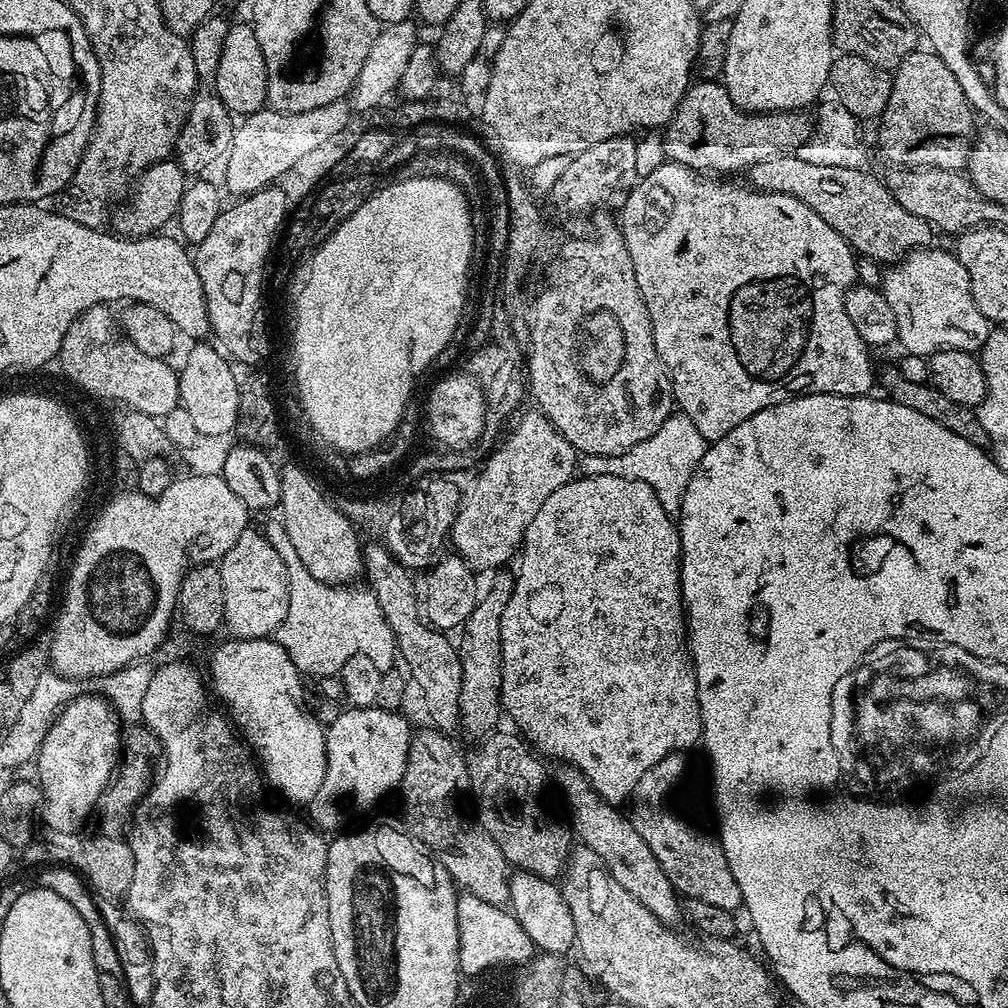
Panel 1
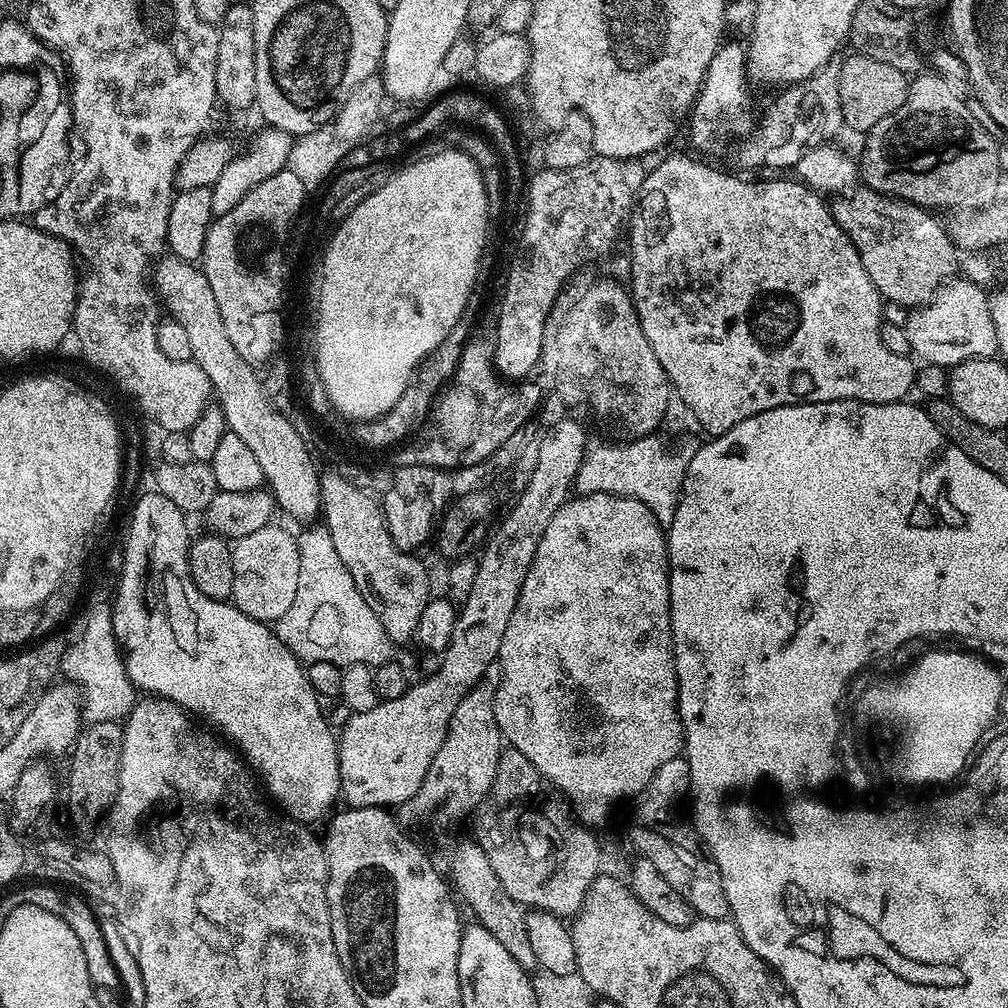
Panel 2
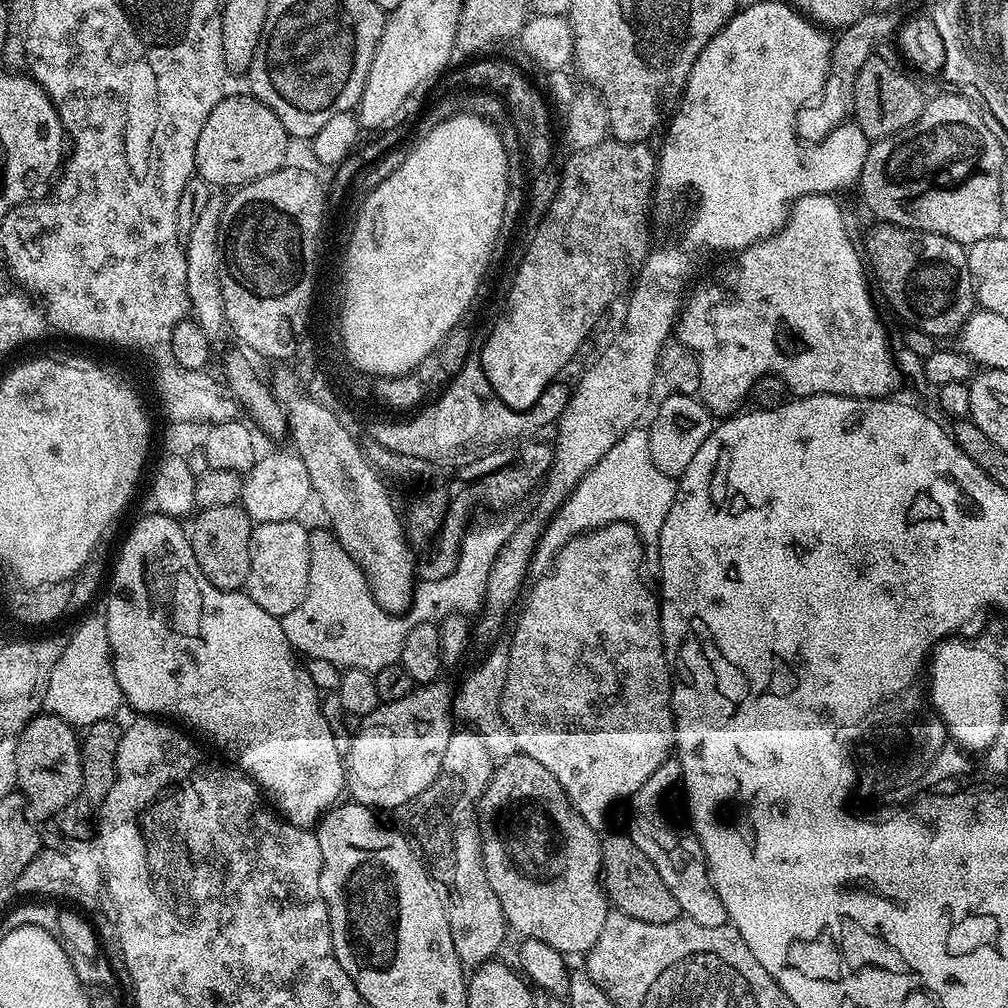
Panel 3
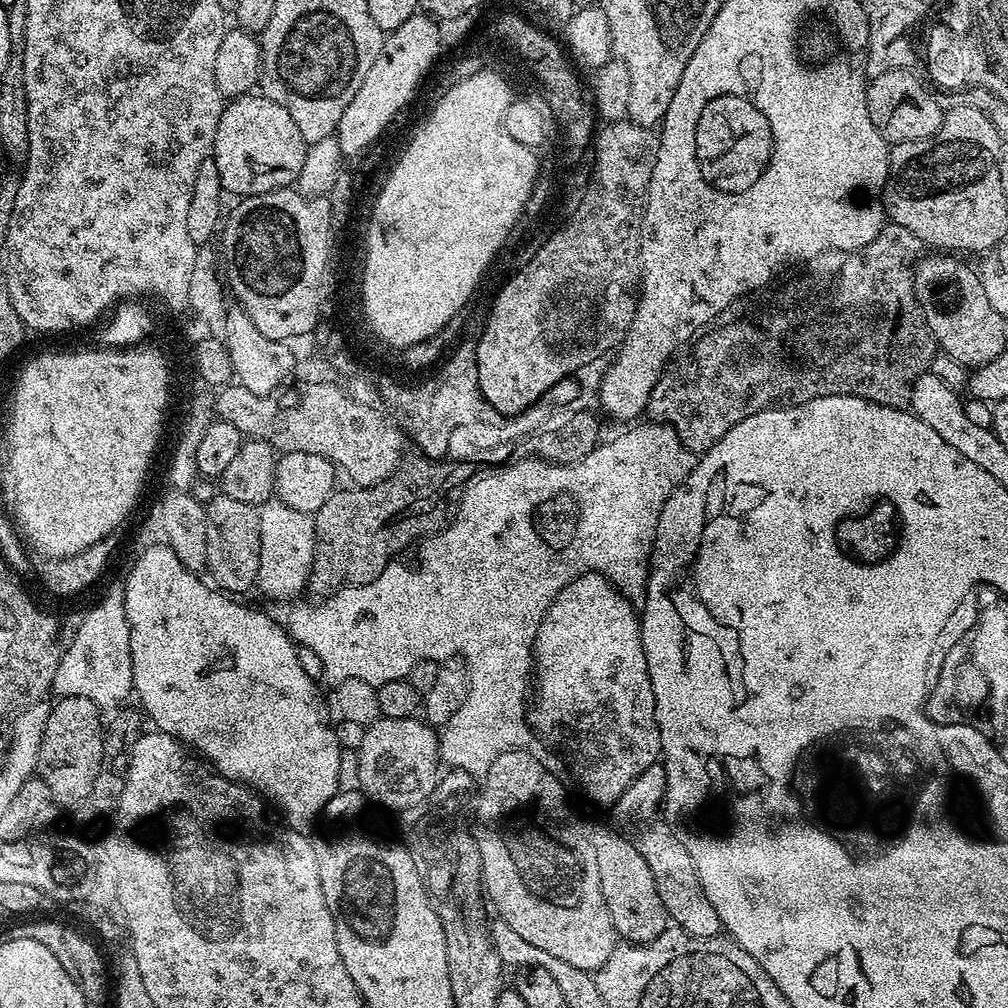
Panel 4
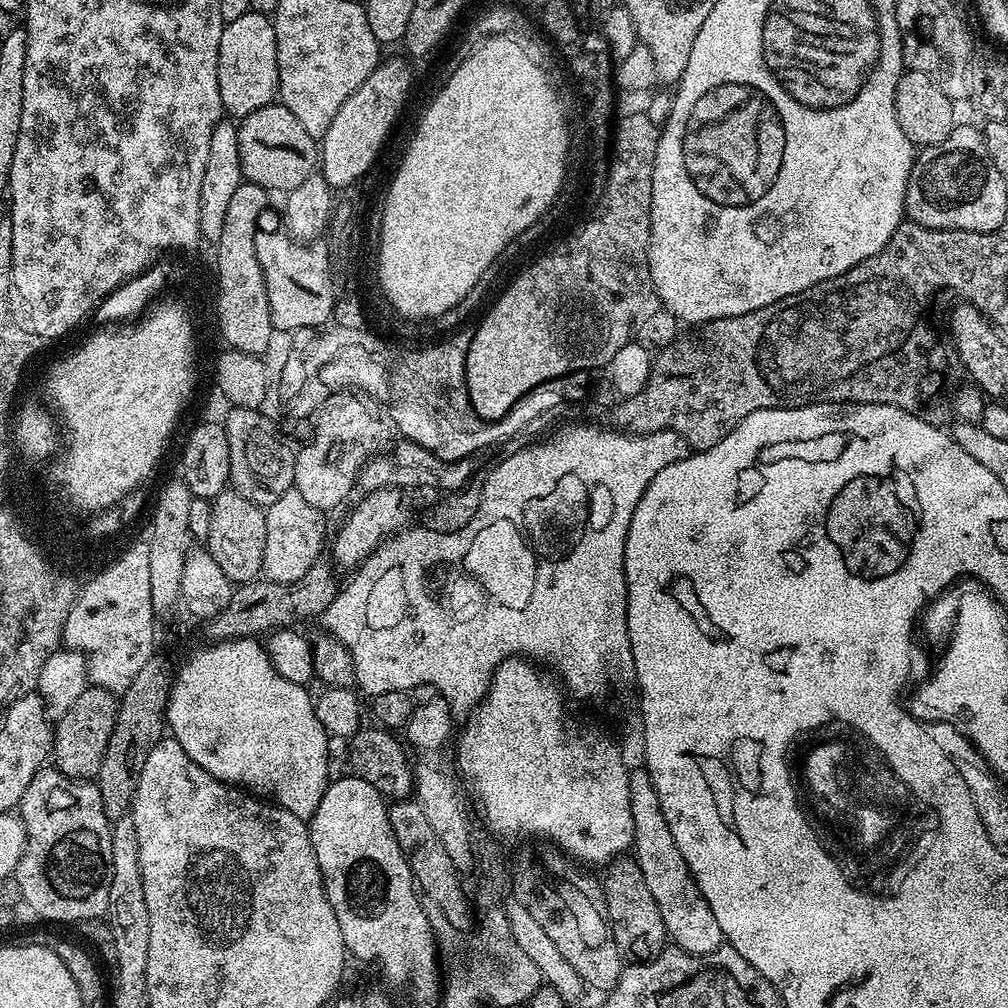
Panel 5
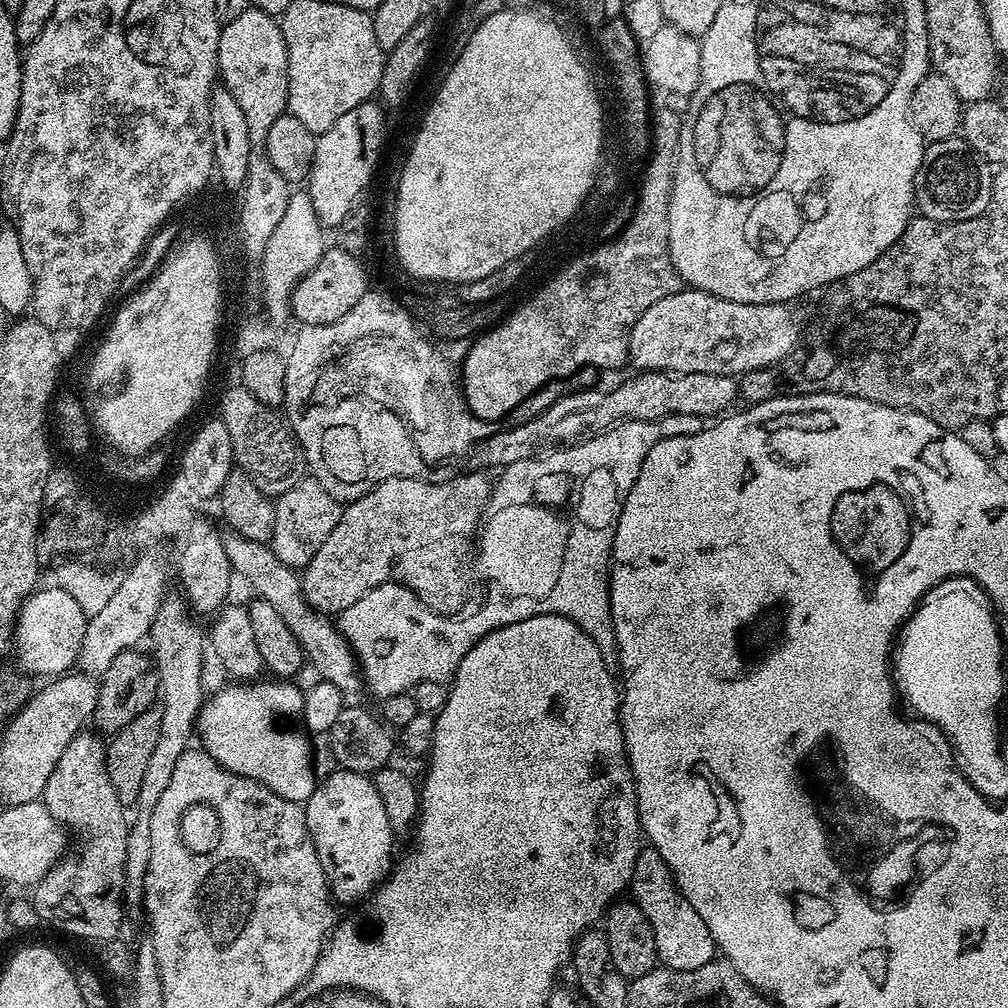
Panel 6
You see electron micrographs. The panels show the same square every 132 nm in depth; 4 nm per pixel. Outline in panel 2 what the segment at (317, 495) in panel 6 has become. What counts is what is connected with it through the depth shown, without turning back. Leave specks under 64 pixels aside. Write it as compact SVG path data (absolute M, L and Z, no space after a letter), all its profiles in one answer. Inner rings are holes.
M267 524L262 530L254 530L254 534L241 536L232 544L234 590L230 597L231 603L242 610L242 614L265 622L280 620L293 605L297 593L300 559L296 536L279 528L278 524Z

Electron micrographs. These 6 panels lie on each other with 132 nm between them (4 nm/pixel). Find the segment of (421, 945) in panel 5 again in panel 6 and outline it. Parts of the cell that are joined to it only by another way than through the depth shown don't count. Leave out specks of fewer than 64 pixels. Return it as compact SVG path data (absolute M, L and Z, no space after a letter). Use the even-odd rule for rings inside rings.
M335 770L328 777L321 779L317 783L316 788L310 794L310 798L304 801L302 807L304 809L304 817L306 818L306 826L308 827L308 839L312 841L314 850L318 854L318 862L322 866L325 878L328 879L328 890L332 893L333 901L337 905L352 904L351 906L359 905L361 902L368 899L373 892L376 891L377 883L387 877L390 869L394 864L394 855L392 856L392 839L394 833L390 822L386 818L386 806L382 806L382 798L378 798L378 790L374 790L371 779L363 772L349 772L347 770Z

